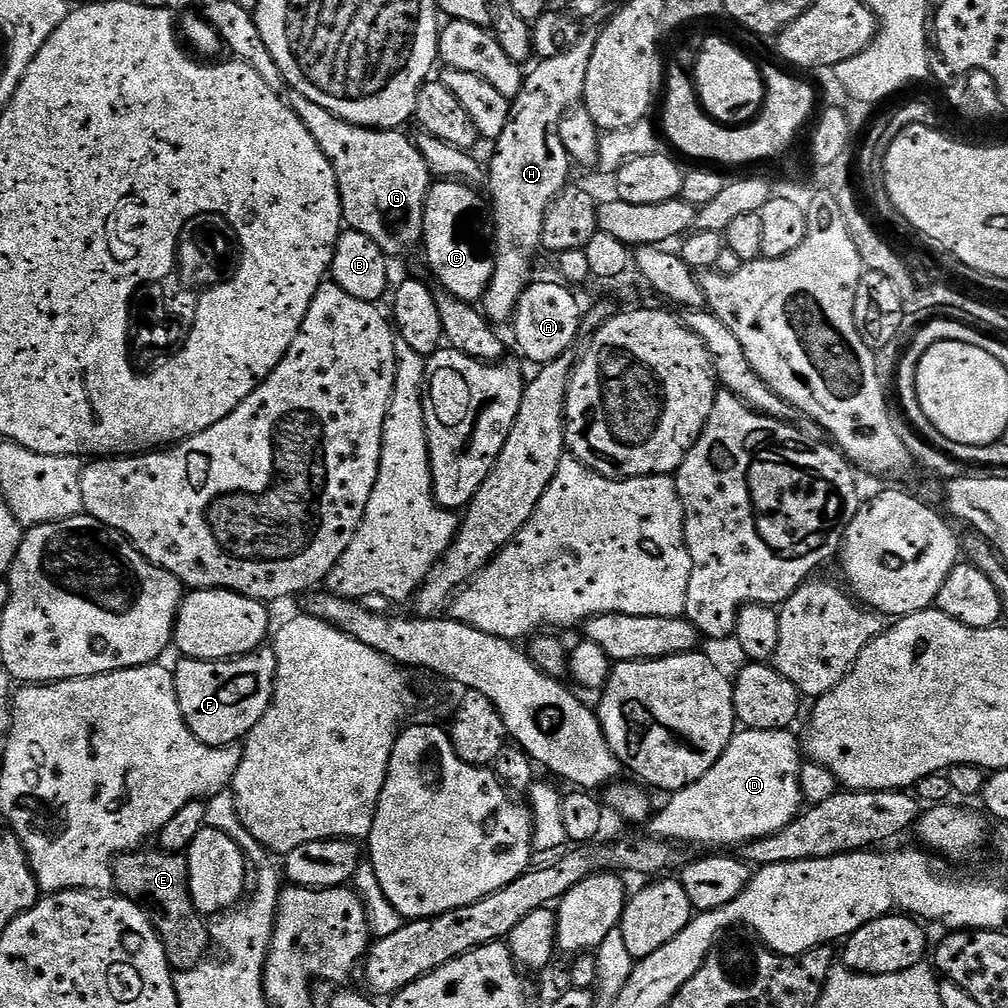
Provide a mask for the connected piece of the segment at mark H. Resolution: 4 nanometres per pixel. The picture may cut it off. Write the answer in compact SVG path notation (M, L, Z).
M584 34L566 54L533 63L522 90L511 101L512 117L506 130L494 142L496 153L488 168L486 186L492 190L492 204L496 207L496 252L494 248L492 281L482 301L482 311L489 321L511 321L528 285L533 283L532 259L540 240L545 239L544 217L570 180L570 157L566 146L562 146L560 121L583 101L586 70L590 70L595 45L596 36Z

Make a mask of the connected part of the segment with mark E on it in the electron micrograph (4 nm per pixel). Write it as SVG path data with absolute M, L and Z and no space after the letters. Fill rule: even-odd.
M144 851L126 852L116 857L112 866L115 891L127 900L142 902L166 950L168 965L173 970L196 968L209 955L210 928L207 923L204 925L205 917L192 901L188 861L175 852Z

